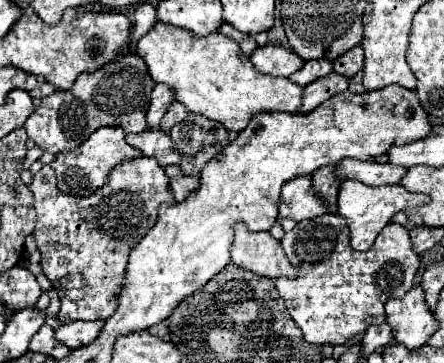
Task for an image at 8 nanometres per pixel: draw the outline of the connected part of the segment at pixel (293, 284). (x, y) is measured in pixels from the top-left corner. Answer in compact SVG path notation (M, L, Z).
M324 213L320 217L300 221L282 239L284 239L284 251L290 263L296 267L298 277L288 281L276 279L276 289L284 299L288 313L302 329L304 339L314 345L322 345L322 343L342 345L342 343L348 343L354 335L364 333L366 327L382 325L386 299L404 297L412 289L416 271L420 267L420 255L412 249L410 233L404 225L398 225L398 223L388 223L388 227L382 229L380 237L376 237L376 243L372 245L372 249L362 253L350 247L350 231L346 227L346 221L334 213Z

